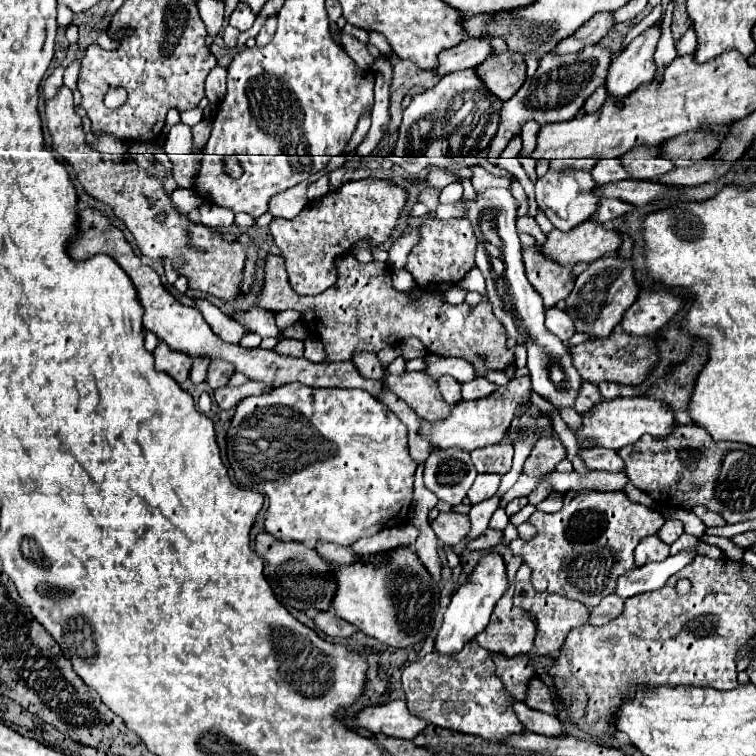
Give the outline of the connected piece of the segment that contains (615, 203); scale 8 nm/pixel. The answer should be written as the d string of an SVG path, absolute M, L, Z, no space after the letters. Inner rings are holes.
M603 198L601 200L601 206L597 208L597 214L593 214L591 220L597 220L597 222L609 222L609 220L615 220L619 218L621 214L627 214L631 212L635 206L625 202L625 200L619 200L619 198Z

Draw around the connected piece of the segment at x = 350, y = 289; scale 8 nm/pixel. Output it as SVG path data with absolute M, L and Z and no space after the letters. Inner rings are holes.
M346 254L335 260L335 266L339 274L337 284L333 284L329 290L321 292L321 296L297 296L289 283L287 270L285 270L285 260L281 256L269 256L267 266L265 266L265 286L263 286L263 294L259 296L259 306L273 312L273 314L289 310L289 308L301 312L309 332L325 344L327 362L329 360L331 362L351 360L353 352L357 352L357 350L379 352L385 346L395 346L395 344L403 342L405 338L419 338L431 354L457 356L457 358L463 358L463 360L471 362L473 368L475 368L477 378L485 376L491 370L505 370L515 362L513 352L505 344L507 342L507 332L501 326L501 322L493 316L491 306L489 306L487 300L479 302L477 306L469 306L465 302L457 304L457 306L451 306L451 304L443 302L441 294L433 294L433 292L421 292L419 300L411 300L409 294L397 292L391 286L391 270L385 262L361 264L353 258L352 254Z

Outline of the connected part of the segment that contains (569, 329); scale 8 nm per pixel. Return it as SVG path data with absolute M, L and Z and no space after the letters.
M549 308L547 314L545 314L545 326L557 334L565 344L571 340L571 336L575 334L575 324L573 320L569 318L567 312L563 310L557 310L557 308Z

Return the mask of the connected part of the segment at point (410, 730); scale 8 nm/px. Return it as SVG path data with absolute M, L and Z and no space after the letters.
M389 702L389 704L367 707L357 716L357 722L359 726L367 728L373 734L383 730L383 734L387 736L405 738L405 740L413 740L429 724L421 718L411 716L405 702Z

